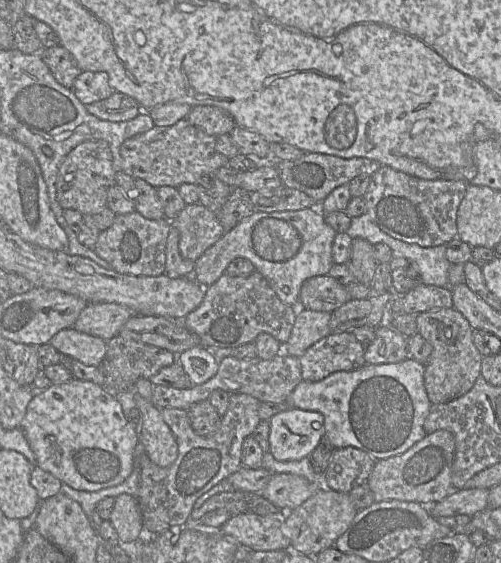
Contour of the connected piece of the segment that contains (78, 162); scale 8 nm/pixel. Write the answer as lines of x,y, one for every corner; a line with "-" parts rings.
89,140
78,144
62,161
56,182
57,201
63,209
73,209
83,215
93,215
107,207
107,192
114,185
116,171
108,143

